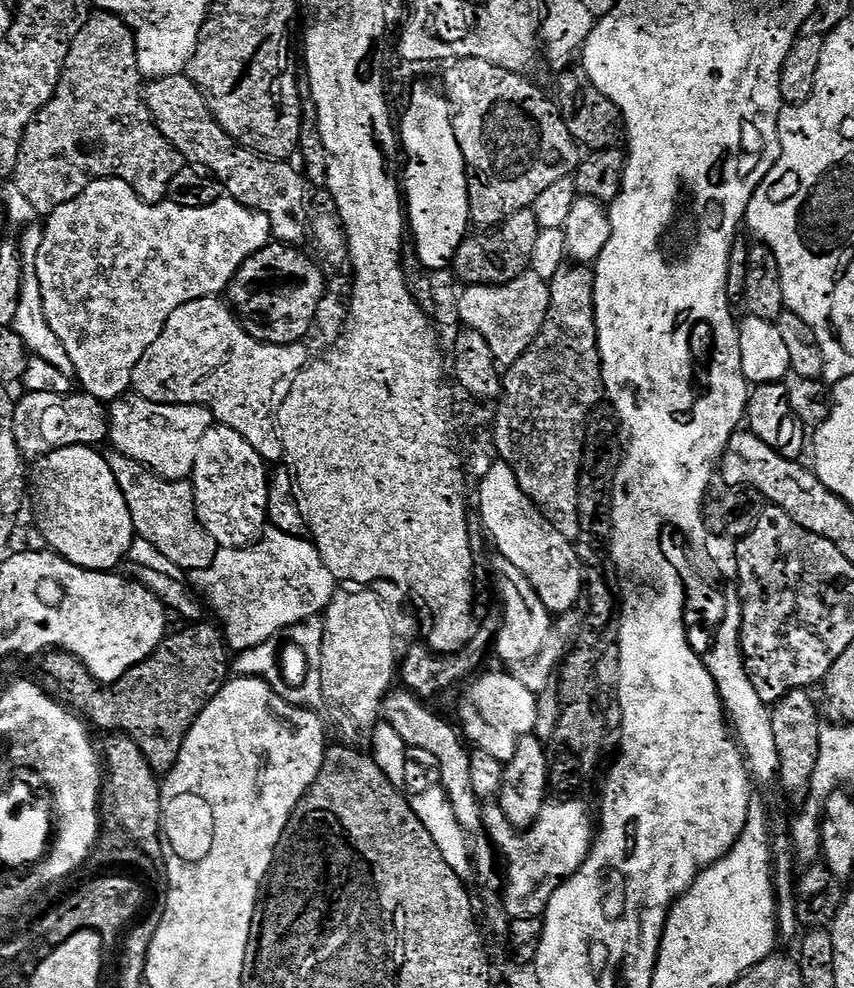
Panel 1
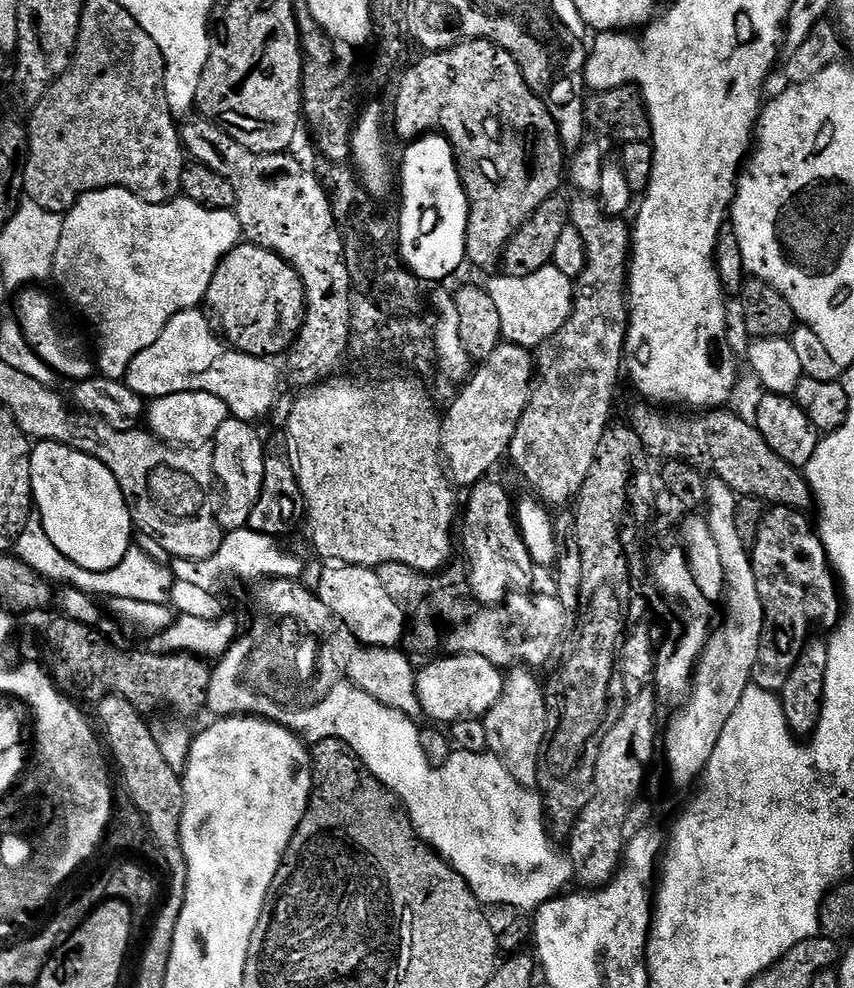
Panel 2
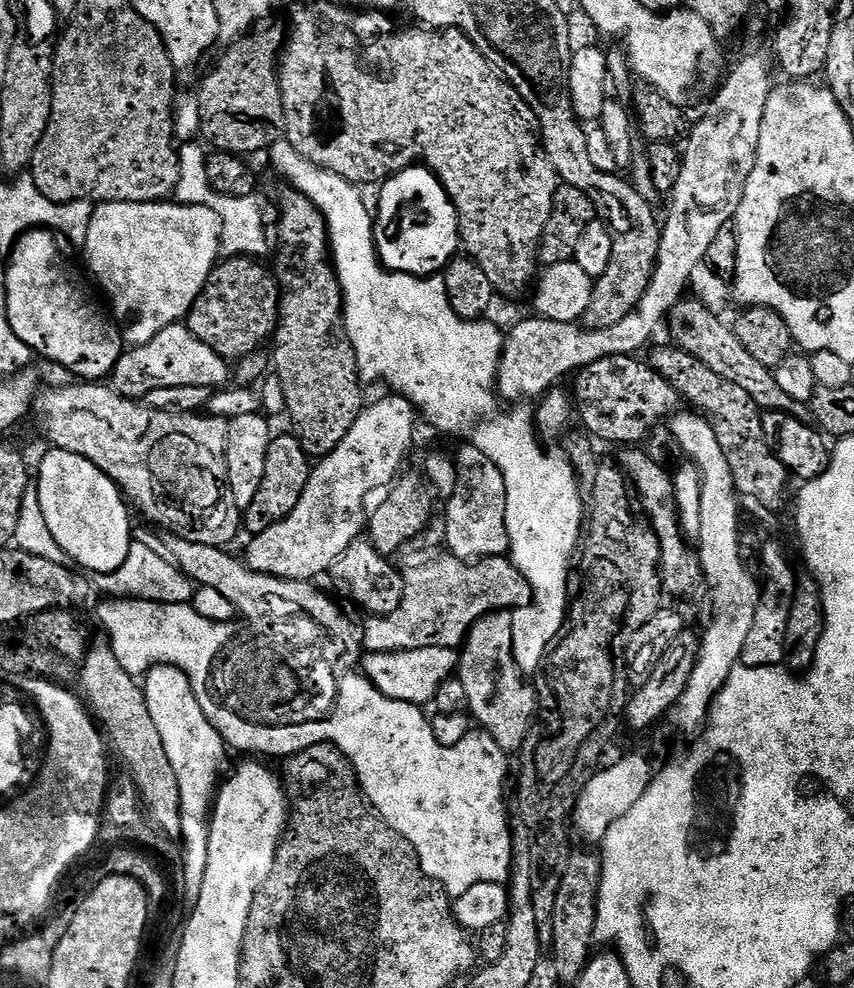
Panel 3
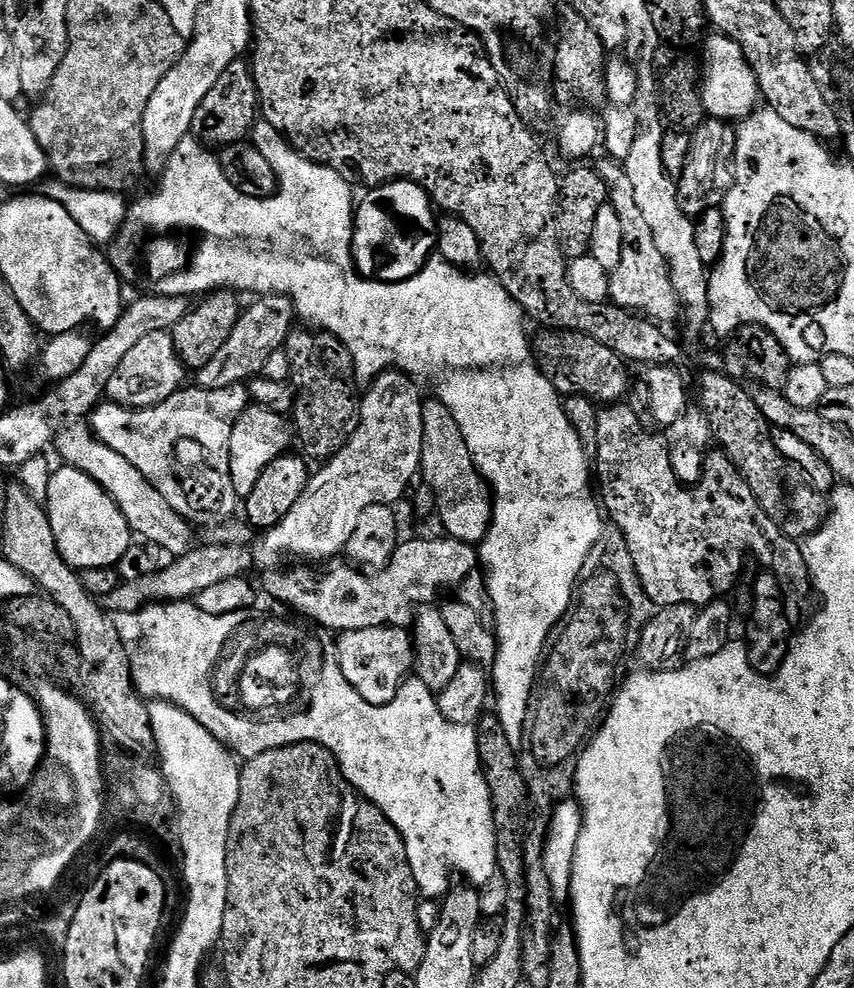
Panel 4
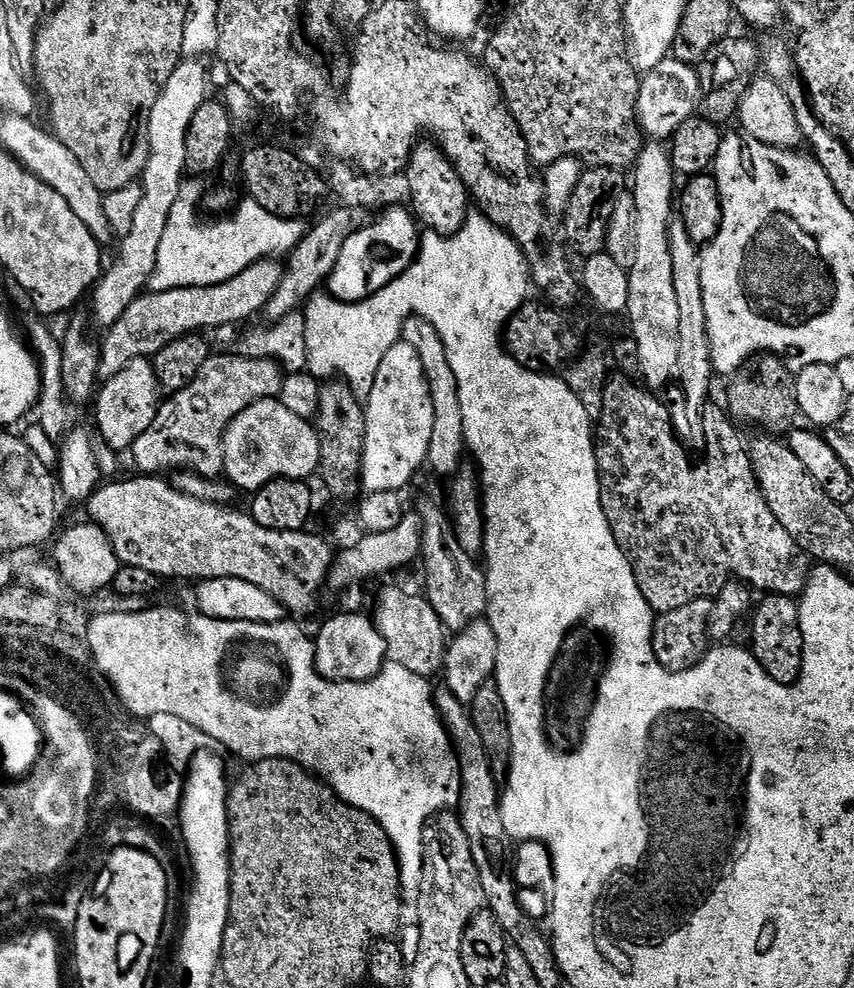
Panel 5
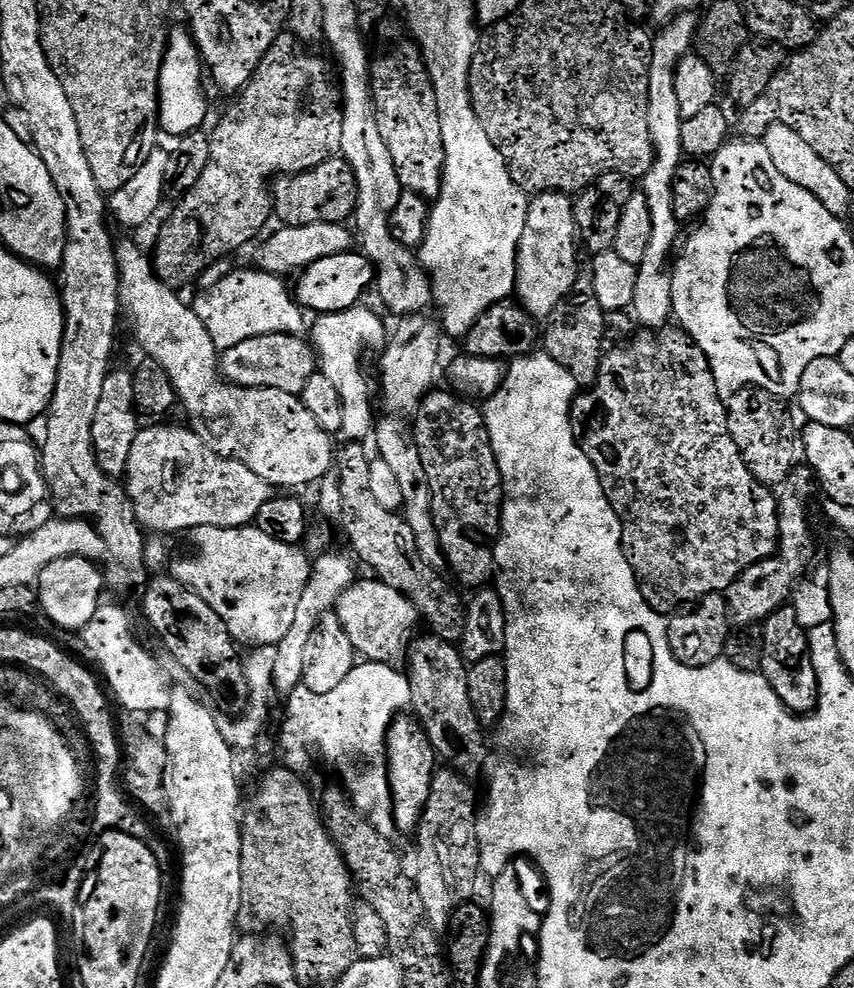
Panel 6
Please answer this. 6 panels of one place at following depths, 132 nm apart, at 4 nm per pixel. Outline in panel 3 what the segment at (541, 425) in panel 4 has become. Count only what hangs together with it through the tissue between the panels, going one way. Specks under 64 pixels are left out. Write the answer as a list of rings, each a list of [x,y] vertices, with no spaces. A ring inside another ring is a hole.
[[[287,138],[274,141],[270,155],[273,166],[288,179],[287,183],[310,198],[310,202],[314,202],[316,209],[324,216],[332,266],[336,269],[340,289],[344,292],[344,325],[354,346],[361,385],[369,386],[385,380],[392,387],[389,389],[393,393],[405,396],[419,415],[423,419],[425,416],[438,431],[458,432],[466,436],[464,438],[467,441],[482,450],[482,454],[486,454],[486,458],[490,458],[490,462],[502,470],[502,478],[506,482],[508,552],[512,565],[524,575],[536,600],[533,608],[525,607],[512,612],[514,658],[521,673],[539,673],[552,641],[560,635],[557,629],[558,616],[570,607],[568,567],[572,564],[572,555],[575,552],[577,555],[582,540],[586,504],[579,497],[575,471],[568,457],[559,451],[544,452],[545,445],[538,439],[533,413],[524,408],[516,408],[513,412],[496,412],[501,401],[494,389],[497,387],[496,375],[500,373],[505,333],[499,332],[488,318],[463,320],[459,317],[451,308],[443,275],[411,276],[405,272],[388,271],[376,254],[373,213],[364,205],[360,197],[361,189],[357,185],[302,158],[302,154],[294,150]],[[184,142],[179,145],[180,177],[176,183],[175,199],[182,204],[201,204],[220,219],[220,250],[225,257],[246,256],[263,257],[264,252],[264,220],[260,217],[260,204],[255,195],[223,196],[210,186],[206,174],[206,152],[199,148],[199,143]]]

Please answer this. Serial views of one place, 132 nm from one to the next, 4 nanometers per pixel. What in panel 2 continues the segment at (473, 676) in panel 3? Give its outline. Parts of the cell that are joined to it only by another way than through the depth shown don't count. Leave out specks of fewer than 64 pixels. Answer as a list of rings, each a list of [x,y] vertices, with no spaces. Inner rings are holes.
[[[524,666],[513,667],[504,677],[504,692],[492,709],[482,719],[486,730],[488,751],[497,756],[522,786],[537,787],[540,751],[550,731],[550,701],[544,694],[541,681],[536,681],[537,673]]]

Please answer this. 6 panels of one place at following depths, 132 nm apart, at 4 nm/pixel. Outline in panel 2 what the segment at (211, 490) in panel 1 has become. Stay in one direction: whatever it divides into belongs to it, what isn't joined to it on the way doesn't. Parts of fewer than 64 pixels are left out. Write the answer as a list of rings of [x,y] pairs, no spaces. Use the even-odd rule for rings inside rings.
[[[229,418],[218,426],[218,434],[211,445],[212,471],[219,487],[220,484],[224,487],[224,505],[219,505],[218,519],[225,530],[247,525],[262,490],[266,444],[252,428],[255,427],[247,420]]]

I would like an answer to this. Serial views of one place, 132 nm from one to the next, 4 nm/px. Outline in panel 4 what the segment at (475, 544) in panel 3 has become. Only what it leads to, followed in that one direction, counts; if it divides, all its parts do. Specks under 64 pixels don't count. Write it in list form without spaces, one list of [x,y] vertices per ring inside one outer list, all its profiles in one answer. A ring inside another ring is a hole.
[[[435,398],[424,400],[419,475],[436,495],[435,515],[448,531],[445,533],[451,539],[479,546],[492,525],[492,490],[484,481],[484,475],[474,466],[466,438],[462,438],[462,430],[458,430],[458,422],[454,422],[454,414]]]

